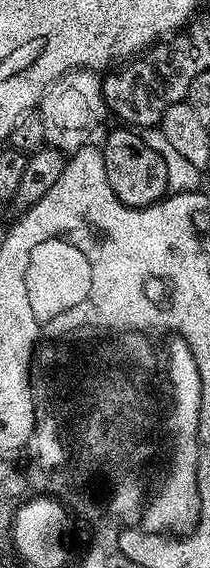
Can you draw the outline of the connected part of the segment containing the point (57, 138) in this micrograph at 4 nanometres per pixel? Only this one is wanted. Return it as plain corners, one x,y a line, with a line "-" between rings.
70,69
49,84
41,97
39,116
46,142
66,155
72,155
86,144
93,128
107,117
105,100
101,94
102,78
91,69

